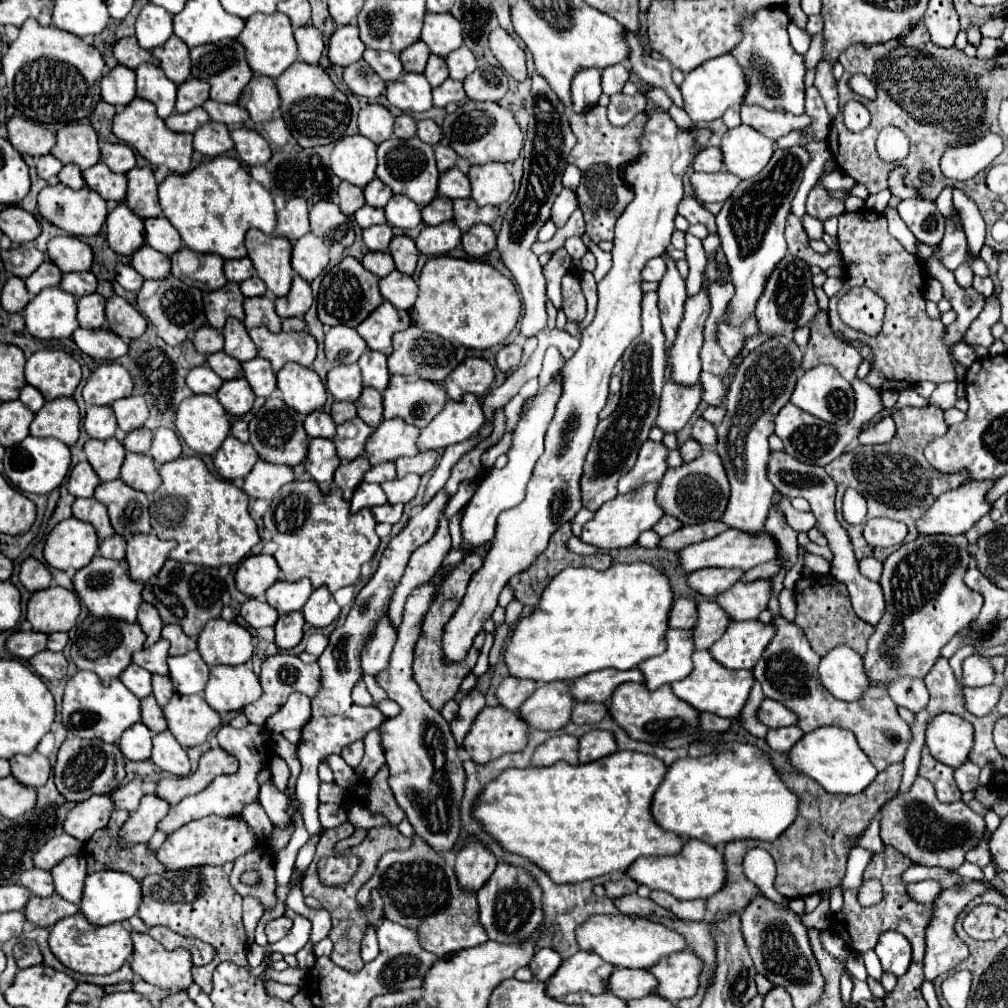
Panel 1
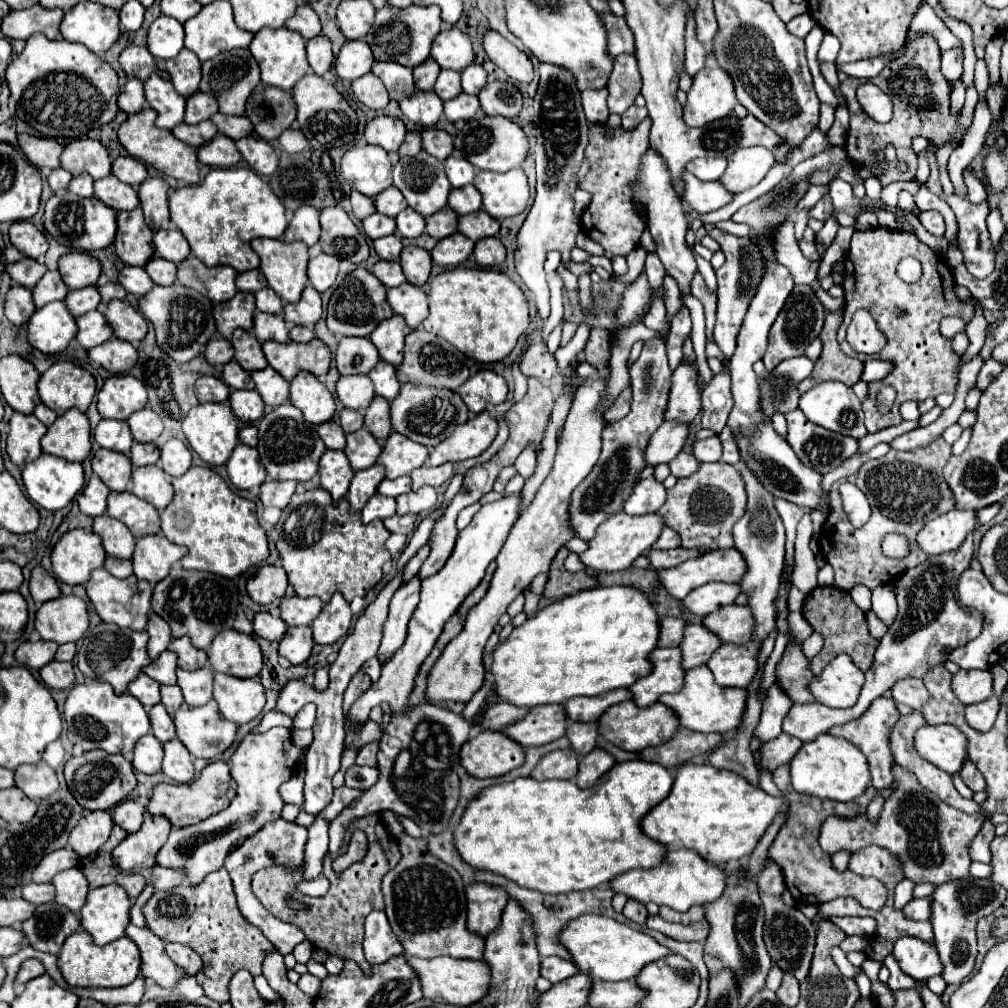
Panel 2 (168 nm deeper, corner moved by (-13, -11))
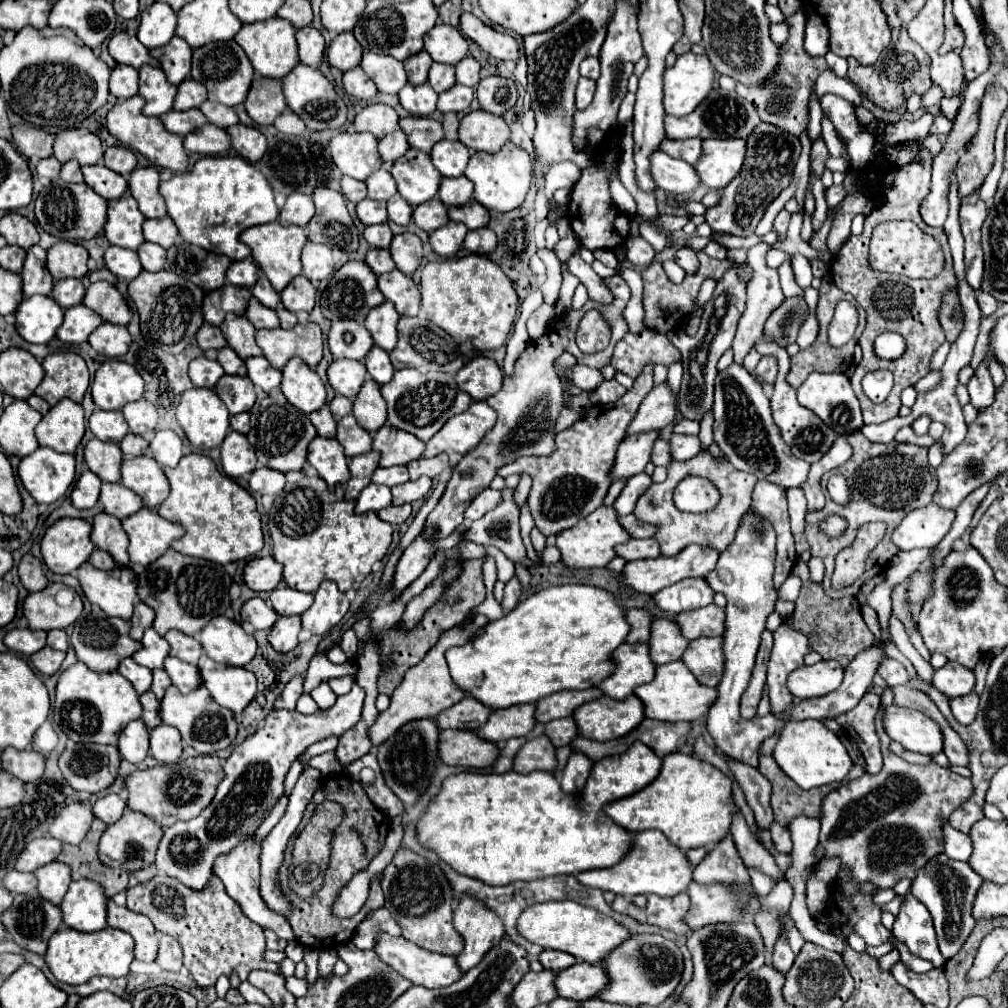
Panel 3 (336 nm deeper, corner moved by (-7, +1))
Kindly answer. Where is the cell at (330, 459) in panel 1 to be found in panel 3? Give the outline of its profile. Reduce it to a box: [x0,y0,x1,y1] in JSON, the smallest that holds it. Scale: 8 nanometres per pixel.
[307,437,349,487]

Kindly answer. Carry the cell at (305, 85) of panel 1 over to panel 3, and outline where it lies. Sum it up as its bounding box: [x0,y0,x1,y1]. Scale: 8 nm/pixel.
[283,63,347,131]

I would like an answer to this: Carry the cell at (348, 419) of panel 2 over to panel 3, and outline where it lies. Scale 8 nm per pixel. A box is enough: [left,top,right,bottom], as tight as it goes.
[329,395,353,421]

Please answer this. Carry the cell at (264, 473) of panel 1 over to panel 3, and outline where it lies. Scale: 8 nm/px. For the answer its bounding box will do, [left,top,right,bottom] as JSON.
[249,467,285,495]

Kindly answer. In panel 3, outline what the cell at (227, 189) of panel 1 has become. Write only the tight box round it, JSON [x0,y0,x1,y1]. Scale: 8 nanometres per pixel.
[159,156,279,261]

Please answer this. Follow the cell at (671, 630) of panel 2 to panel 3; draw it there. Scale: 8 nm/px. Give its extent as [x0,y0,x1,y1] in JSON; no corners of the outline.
[627,609,653,643]

